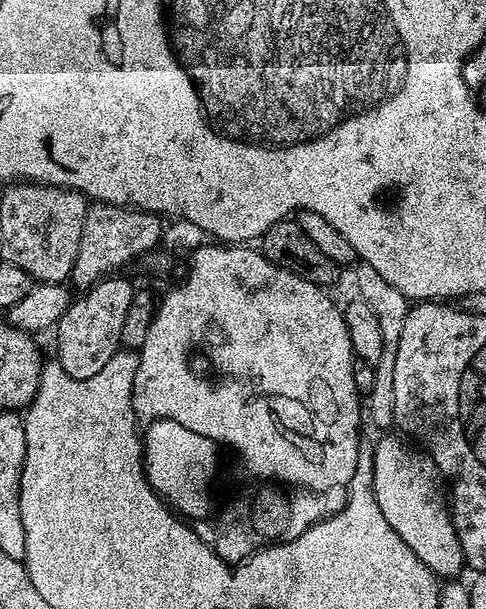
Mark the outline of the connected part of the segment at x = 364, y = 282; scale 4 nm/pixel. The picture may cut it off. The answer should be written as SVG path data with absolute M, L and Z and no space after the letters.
M358 263L355 272L355 286L360 301L367 303L369 308L376 314L376 319L380 323L381 333L384 335L384 349L381 354L381 360L375 366L373 392L367 396L369 402L369 418L372 424L381 428L380 430L390 429L394 425L393 416L393 377L394 365L396 364L397 345L401 340L401 330L404 328L405 316L409 309L409 300L403 293L393 288L387 280L382 279L380 275L369 265Z

